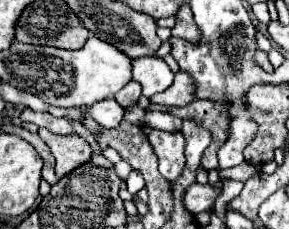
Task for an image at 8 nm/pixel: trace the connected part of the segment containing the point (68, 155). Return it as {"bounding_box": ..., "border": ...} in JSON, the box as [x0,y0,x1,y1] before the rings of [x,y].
{"bounding_box":[41,129,91,177],"border":[[[41,129],[41,139],[49,145],[51,153],[57,159],[57,165],[55,165],[57,177],[71,173],[77,165],[89,161],[89,157],[91,157],[89,143],[83,137],[79,137],[77,133],[61,137],[61,135],[55,135],[47,129]]]}

